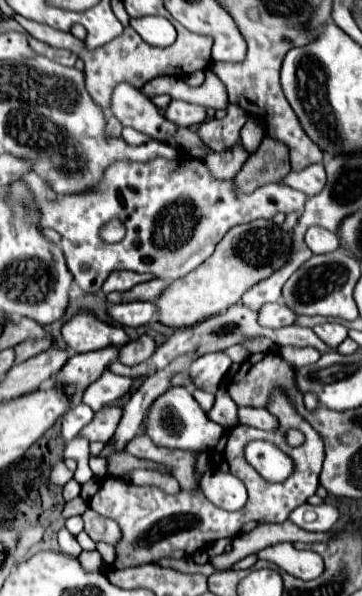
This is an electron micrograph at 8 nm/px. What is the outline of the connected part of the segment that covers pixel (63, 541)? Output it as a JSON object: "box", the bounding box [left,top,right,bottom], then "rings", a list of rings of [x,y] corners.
{"box":[59,529,83,557],"rings":[[[67,529],[59,531],[59,547],[65,555],[71,555],[71,557],[79,557],[79,553],[83,551],[81,545],[77,543],[77,539]]]}

